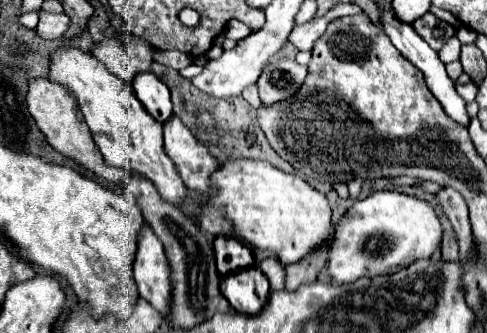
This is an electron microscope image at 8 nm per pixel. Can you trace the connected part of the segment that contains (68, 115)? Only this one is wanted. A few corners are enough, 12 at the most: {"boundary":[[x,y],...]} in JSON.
{"boundary":[[30,80],[28,110],[46,140],[96,176],[118,182],[68,90]]}

